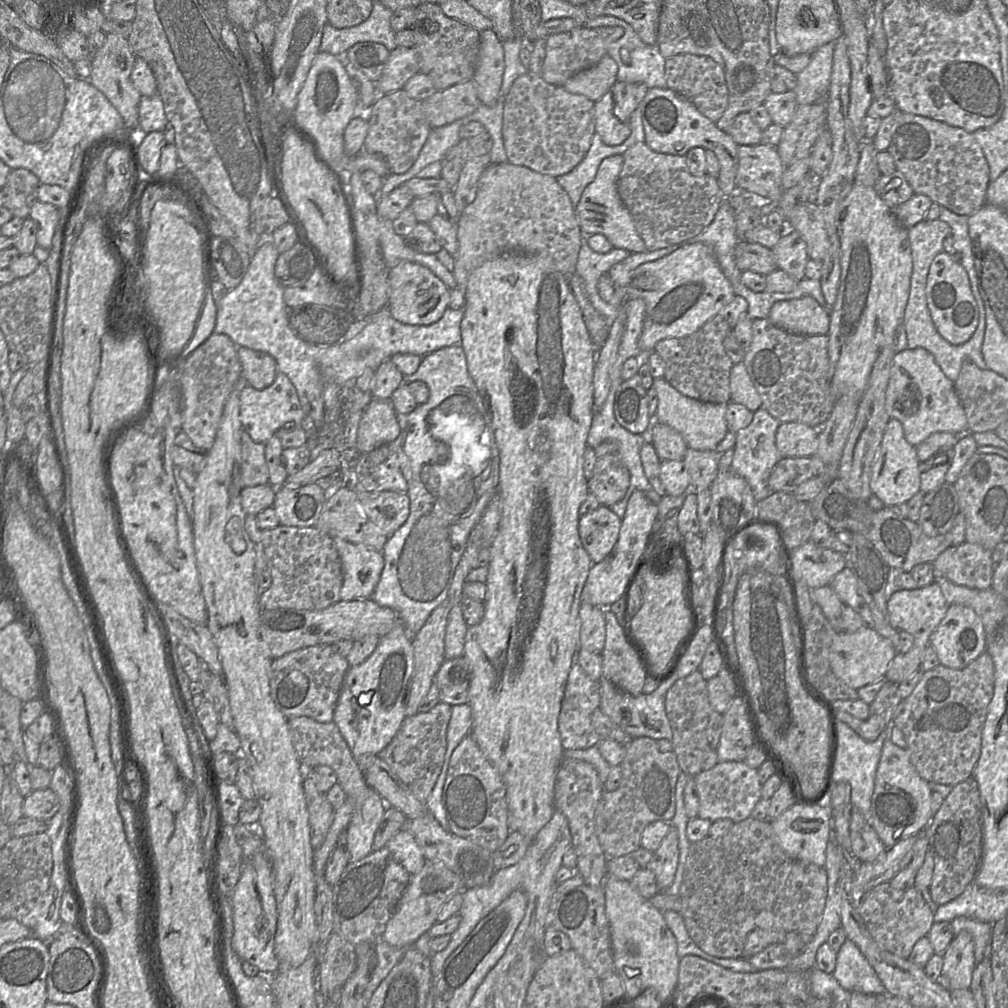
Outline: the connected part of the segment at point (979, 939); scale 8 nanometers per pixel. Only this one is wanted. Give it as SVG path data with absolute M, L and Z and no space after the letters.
M960 916L951 921L951 926L955 936L963 930L968 931L972 935L974 941L975 966L981 963L984 957L990 957L993 924Z

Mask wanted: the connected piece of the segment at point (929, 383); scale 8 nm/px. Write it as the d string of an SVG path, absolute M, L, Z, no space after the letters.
M924 348L899 351L893 359L886 390L886 410L903 425L906 440L917 446L935 432L968 433L968 421L952 382Z

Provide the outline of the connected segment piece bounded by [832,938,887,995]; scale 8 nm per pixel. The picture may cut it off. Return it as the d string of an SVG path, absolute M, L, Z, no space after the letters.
M846 939L836 957L832 975L845 990L872 995L887 992L873 967L850 939Z

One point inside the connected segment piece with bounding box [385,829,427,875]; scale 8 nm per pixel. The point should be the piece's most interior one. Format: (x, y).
(402, 846)

